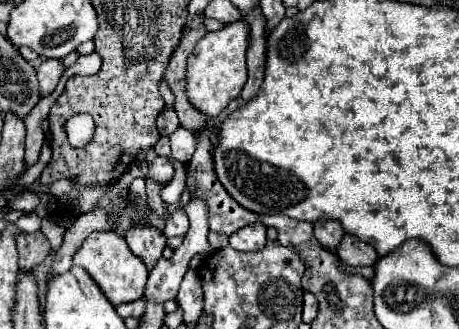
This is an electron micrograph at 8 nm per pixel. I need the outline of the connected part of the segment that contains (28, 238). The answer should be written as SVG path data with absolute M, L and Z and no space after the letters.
M19 233L17 235L17 249L19 249L19 267L21 271L33 271L39 263L45 261L49 255L49 239L41 233Z

